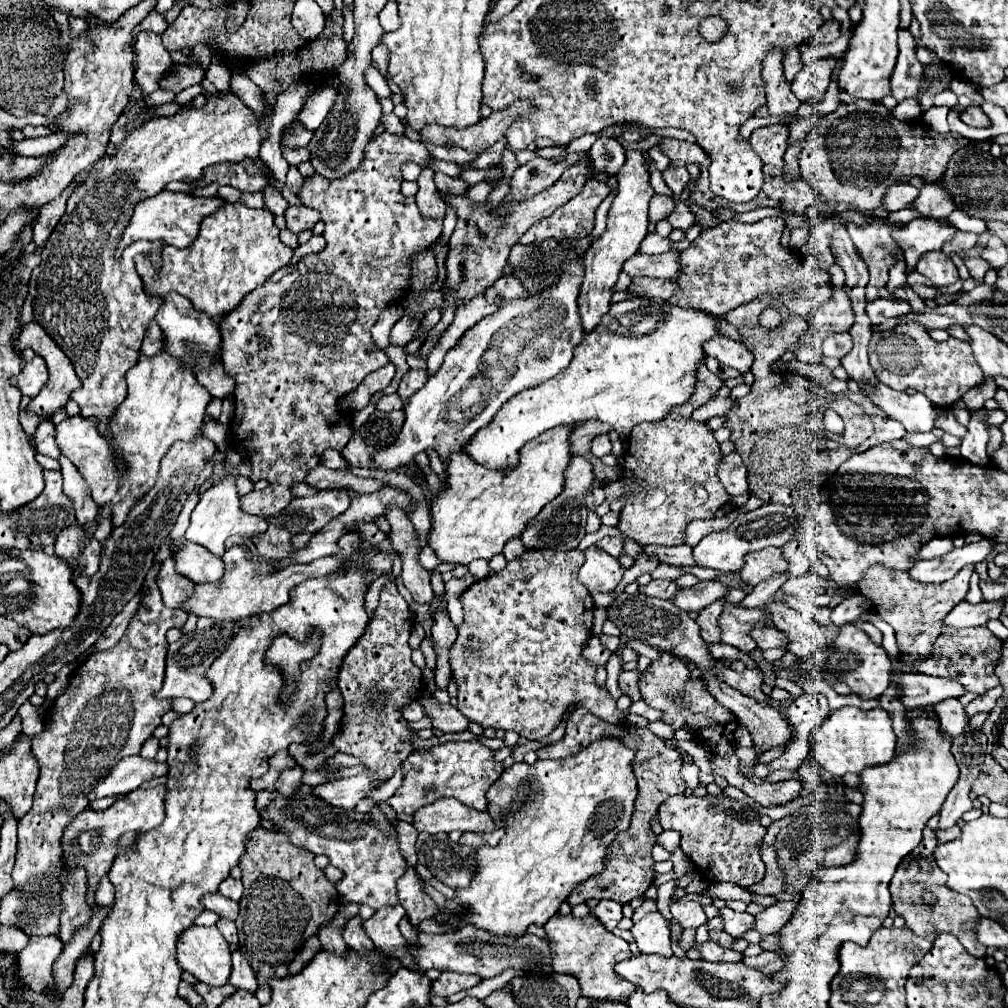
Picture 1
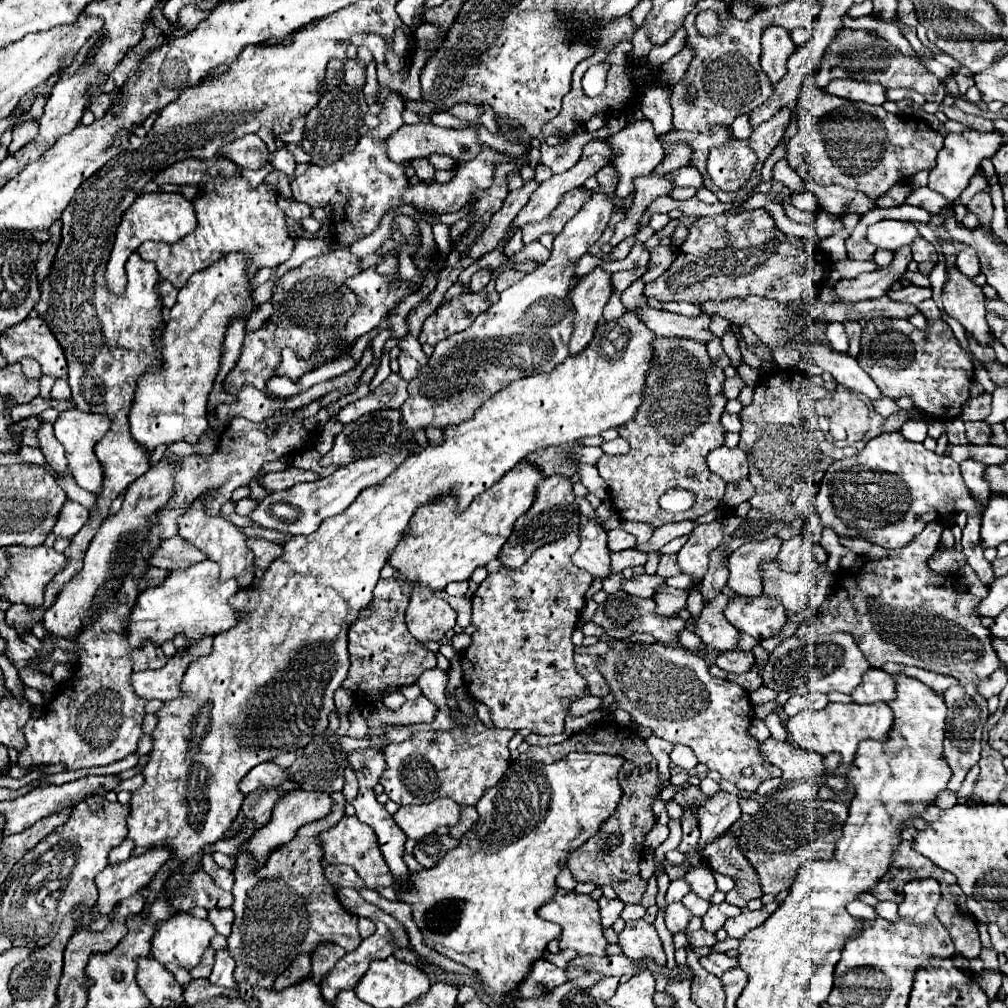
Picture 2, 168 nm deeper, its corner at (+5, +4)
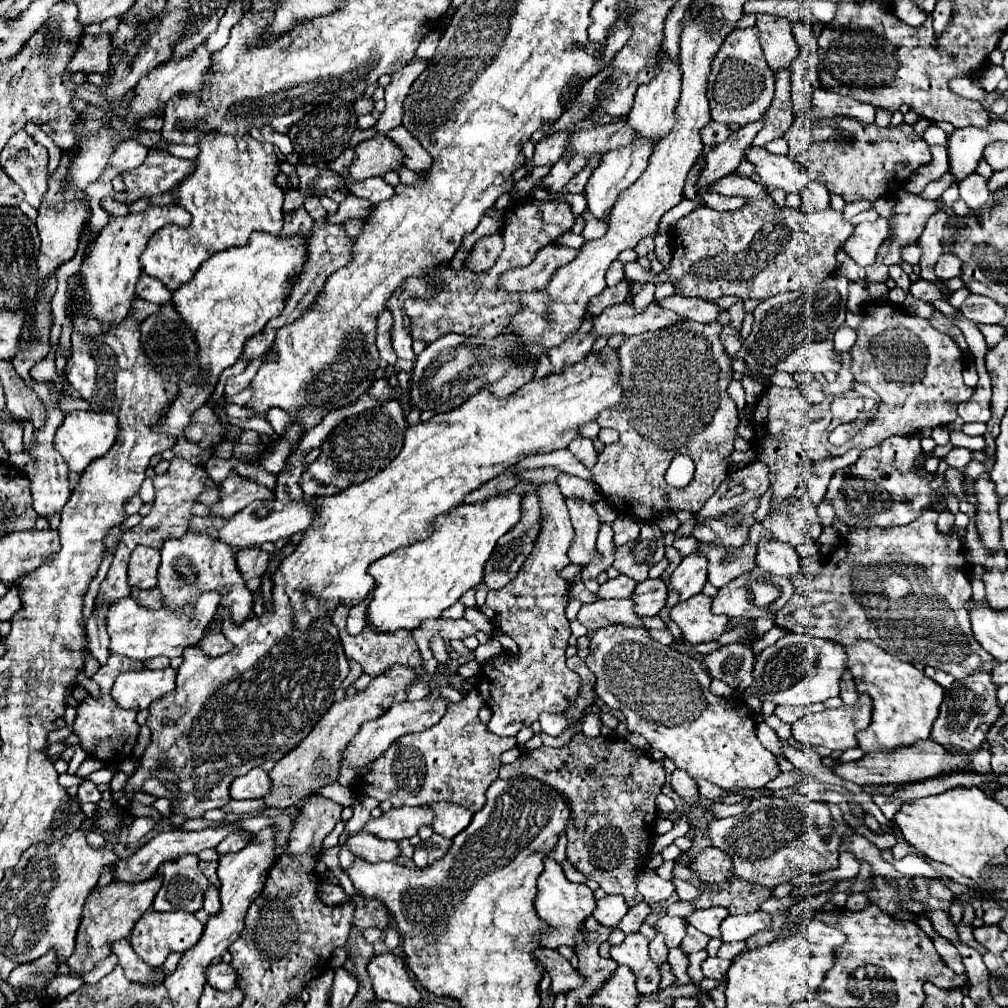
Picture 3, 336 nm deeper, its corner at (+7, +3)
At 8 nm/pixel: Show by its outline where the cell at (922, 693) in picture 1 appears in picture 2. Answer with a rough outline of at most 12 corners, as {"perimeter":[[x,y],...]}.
{"perimeter":[[867,670],[851,692],[857,704],[889,702],[895,696],[893,676]]}

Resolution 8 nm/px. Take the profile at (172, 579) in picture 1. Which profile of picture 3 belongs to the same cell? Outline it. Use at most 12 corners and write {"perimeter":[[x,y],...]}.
{"perimeter":[[157,587],[131,589],[139,605],[159,609],[161,591]]}

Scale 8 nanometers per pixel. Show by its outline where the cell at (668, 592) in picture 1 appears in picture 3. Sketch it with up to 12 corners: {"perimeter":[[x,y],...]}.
{"perimeter":[[619,575],[601,585],[597,597],[631,597],[637,581]]}

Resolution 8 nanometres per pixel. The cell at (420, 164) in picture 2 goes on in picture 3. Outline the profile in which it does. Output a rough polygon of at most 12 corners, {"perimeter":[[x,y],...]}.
{"perimeter":[[403,125],[389,131],[405,153],[405,167],[425,173],[433,165],[429,153]]}

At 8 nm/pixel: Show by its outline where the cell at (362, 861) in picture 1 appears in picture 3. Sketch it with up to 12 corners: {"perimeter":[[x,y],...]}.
{"perimeter":[[365,831],[351,833],[343,845],[369,863],[393,861],[395,841]]}

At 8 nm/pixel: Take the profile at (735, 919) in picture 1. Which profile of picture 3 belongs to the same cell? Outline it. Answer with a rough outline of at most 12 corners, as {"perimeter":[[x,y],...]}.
{"perimeter":[[725,907],[697,909],[687,921],[709,937],[719,937]]}

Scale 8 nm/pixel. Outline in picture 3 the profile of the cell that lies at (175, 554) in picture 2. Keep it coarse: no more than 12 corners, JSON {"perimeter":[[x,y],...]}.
{"perimeter":[[137,545],[129,559],[129,585],[157,585],[159,551]]}

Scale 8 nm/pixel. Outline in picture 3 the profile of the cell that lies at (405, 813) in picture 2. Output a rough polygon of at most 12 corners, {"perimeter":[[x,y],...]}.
{"perimeter":[[431,807],[389,809],[365,831],[401,841],[433,823]]}

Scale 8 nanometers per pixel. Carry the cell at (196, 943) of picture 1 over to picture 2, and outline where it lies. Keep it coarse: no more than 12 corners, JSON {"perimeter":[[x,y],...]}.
{"perimeter":[[175,914],[157,924],[151,956],[191,970],[215,928]]}

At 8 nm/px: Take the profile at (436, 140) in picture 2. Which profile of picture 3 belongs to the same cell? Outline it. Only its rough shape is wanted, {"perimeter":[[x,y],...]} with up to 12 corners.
{"perimeter":[[389,137],[361,141],[349,169],[351,181],[383,177],[403,167]]}

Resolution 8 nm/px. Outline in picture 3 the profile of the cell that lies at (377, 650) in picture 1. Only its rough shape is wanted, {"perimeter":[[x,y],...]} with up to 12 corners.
{"perimeter":[[347,607],[333,623],[349,661],[377,677],[393,665],[427,675],[411,633],[373,633],[349,635]]}

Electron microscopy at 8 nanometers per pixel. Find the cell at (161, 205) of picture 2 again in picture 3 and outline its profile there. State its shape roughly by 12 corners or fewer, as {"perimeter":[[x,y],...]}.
{"perimeter":[[177,203],[111,217],[79,269],[91,317],[119,325],[141,275],[139,255]]}

